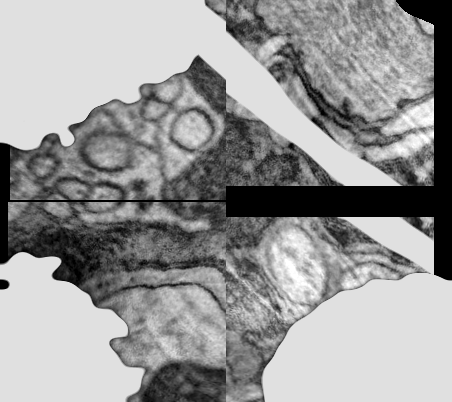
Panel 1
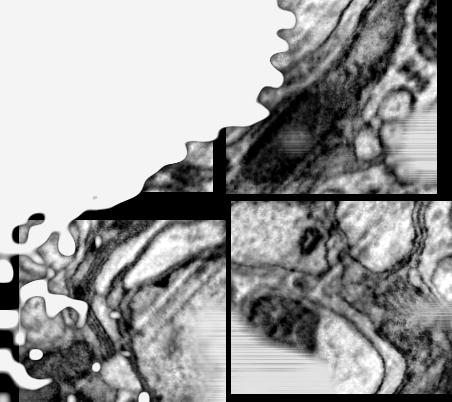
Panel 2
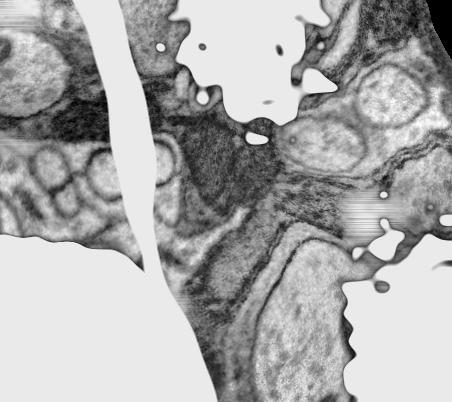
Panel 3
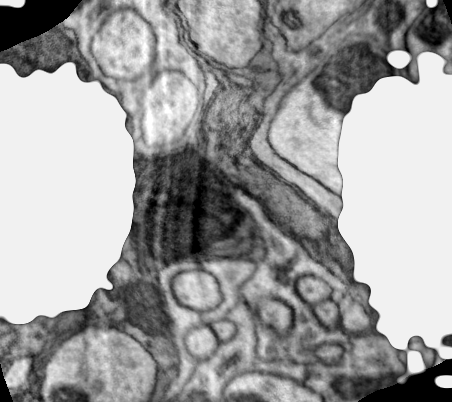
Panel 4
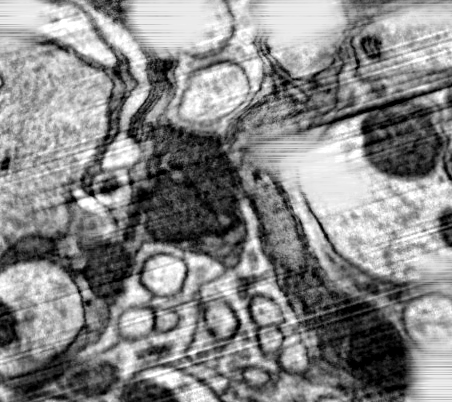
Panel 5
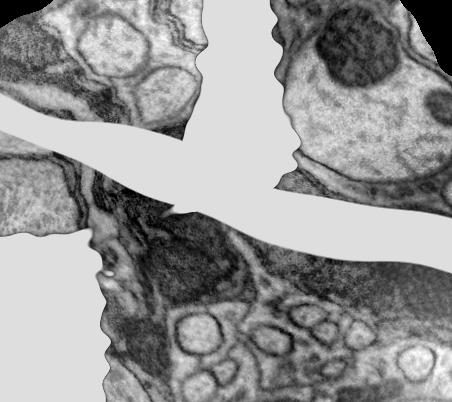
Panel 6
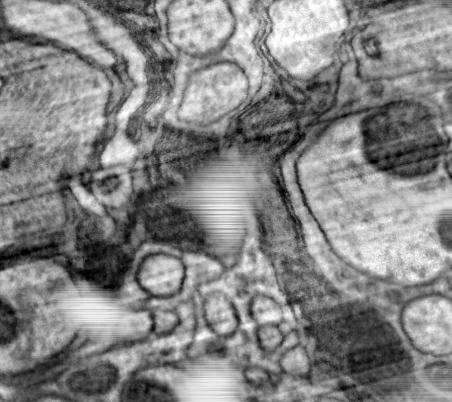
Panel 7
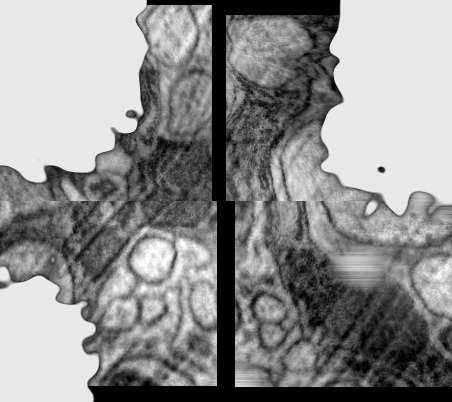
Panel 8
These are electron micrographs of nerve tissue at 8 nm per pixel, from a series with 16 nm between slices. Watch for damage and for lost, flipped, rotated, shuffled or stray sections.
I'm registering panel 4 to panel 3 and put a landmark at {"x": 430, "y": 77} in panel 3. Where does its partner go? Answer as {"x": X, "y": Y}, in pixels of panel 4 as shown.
{"x": 104, "y": 5}

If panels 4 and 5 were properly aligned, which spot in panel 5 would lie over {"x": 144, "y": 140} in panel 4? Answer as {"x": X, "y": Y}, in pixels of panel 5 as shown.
{"x": 178, "y": 110}

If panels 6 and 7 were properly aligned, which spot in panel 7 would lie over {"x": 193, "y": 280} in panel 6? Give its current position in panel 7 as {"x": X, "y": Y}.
{"x": 184, "y": 224}

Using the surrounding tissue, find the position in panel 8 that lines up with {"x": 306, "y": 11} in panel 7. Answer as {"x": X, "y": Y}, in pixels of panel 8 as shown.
{"x": 260, "y": 31}

